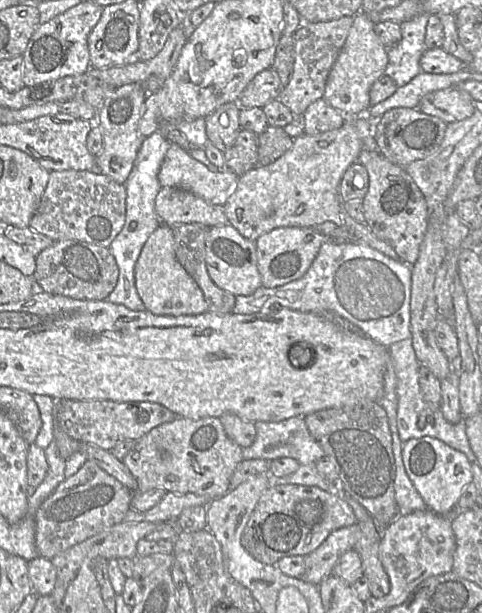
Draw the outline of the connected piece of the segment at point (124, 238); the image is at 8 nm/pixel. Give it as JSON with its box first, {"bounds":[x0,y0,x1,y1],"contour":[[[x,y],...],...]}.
{"bounds":[107,130,171,311],"contour":[[[157,130],[142,139],[133,168],[124,183],[126,190],[124,226],[109,246],[109,251],[114,256],[119,269],[119,277],[107,301],[124,305],[133,311],[146,310],[135,286],[135,264],[150,235],[162,224],[155,212],[154,202],[160,189],[163,188],[158,181],[158,173],[171,143],[167,139],[165,141],[160,132]]]}

